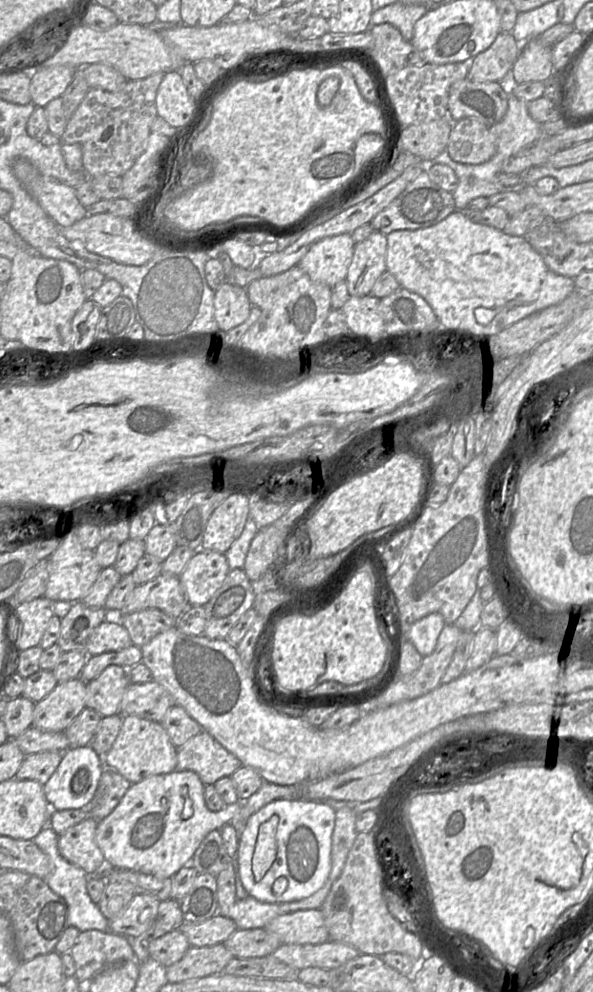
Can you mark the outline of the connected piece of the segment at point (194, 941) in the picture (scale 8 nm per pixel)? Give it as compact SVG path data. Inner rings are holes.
M217 913L199 924L183 922L180 930L187 937L190 946L204 947L223 944L237 930L237 926L232 919Z

